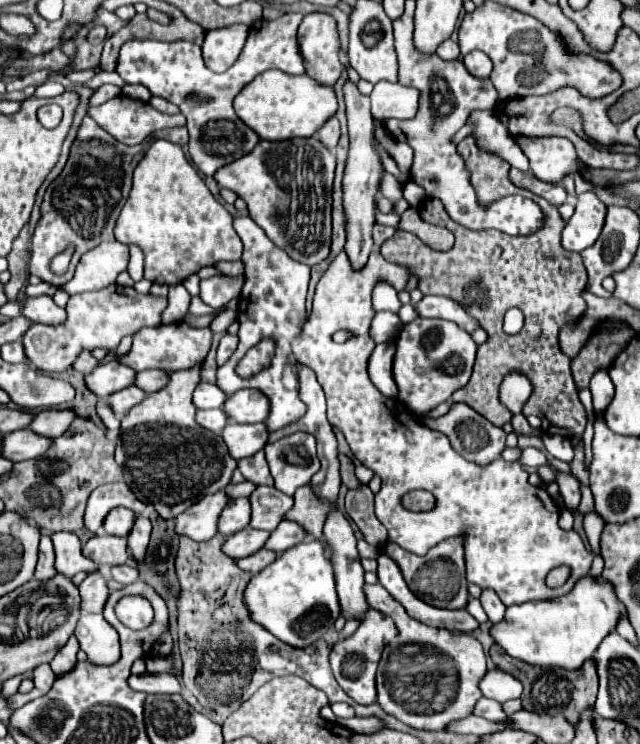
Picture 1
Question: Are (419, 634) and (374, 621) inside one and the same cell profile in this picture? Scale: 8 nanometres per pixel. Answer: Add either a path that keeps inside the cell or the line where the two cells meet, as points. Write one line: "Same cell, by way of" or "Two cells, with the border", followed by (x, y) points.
Two cells, with the border (369, 608), (379, 610), (382, 614), (387, 614), (392, 618), (397, 628), (397, 635), (384, 646), (377, 667), (375, 677), (377, 703)

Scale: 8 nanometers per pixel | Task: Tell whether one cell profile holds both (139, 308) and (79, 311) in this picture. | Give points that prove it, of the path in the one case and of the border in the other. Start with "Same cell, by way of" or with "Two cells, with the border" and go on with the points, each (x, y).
Same cell, by way of (109, 316)

